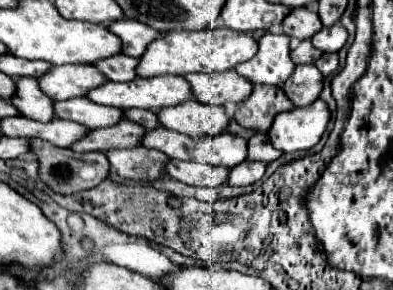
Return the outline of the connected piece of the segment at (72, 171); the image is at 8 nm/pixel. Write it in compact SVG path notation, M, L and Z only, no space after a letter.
M31 139L31 151L37 155L37 159L41 163L41 167L39 167L41 179L55 193L69 195L69 193L77 193L77 191L83 191L83 189L93 189L95 185L105 181L107 175L109 175L109 161L101 153L97 153L97 157L93 157L93 161L87 161L87 159L81 159L75 153L67 151L67 149L59 149L59 147L55 147L47 141L41 141L41 139Z

